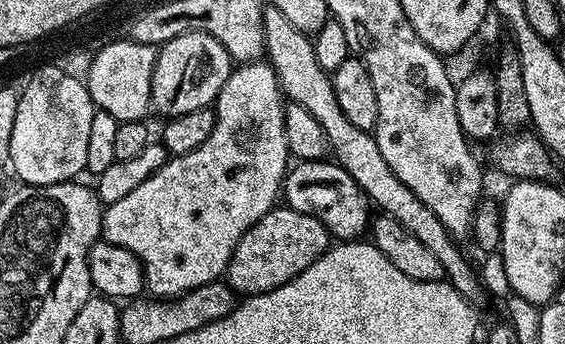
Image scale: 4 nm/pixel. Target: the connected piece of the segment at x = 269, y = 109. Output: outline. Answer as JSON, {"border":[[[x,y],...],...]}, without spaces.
{"border":[[[243,63],[232,68],[225,87],[221,87],[218,97],[213,102],[213,108],[215,110],[213,135],[209,135],[209,139],[205,139],[205,143],[201,143],[201,147],[197,151],[189,151],[180,157],[172,156],[157,172],[149,175],[149,179],[145,179],[145,183],[141,183],[135,190],[129,191],[129,195],[125,195],[125,199],[108,205],[103,210],[102,240],[133,251],[133,255],[137,255],[137,259],[143,264],[143,272],[147,274],[146,288],[148,290],[163,289],[162,296],[167,299],[185,295],[197,287],[207,285],[211,281],[220,280],[226,274],[229,259],[233,255],[237,243],[241,243],[241,235],[245,235],[245,231],[249,231],[249,227],[253,227],[253,223],[260,221],[270,209],[276,208],[278,201],[275,200],[280,200],[283,183],[289,172],[285,115],[283,114],[285,94],[279,88],[279,81],[275,77],[275,71],[270,64]]]}

